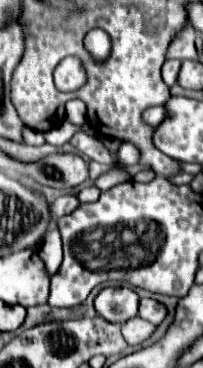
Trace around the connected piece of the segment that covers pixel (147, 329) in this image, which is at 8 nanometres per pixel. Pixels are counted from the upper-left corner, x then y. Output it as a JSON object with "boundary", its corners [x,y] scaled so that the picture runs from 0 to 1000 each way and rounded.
{"boundary":[[[670,861],[670,867],[640,867],[631,878],[601,878],[601,910],[611,921],[631,927],[631,938],[690,938],[709,932],[719,921],[739,921],[768,899],[768,883]]]}

